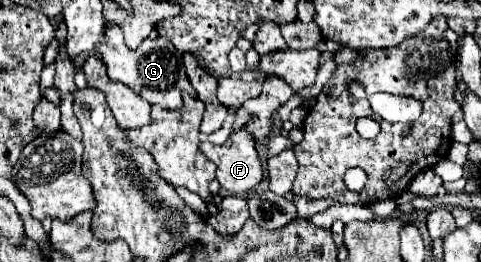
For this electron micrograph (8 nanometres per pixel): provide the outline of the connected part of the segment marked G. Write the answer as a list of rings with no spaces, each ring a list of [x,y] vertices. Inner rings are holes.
[[[106,25],[106,41],[102,41],[102,45],[98,45],[98,51],[108,67],[108,77],[124,83],[134,93],[138,93],[142,99],[146,99],[150,105],[160,105],[162,109],[174,111],[184,105],[182,93],[190,93],[192,97],[196,97],[196,93],[186,77],[186,71],[182,69],[182,65],[184,65],[182,55],[164,37],[144,39],[138,45],[138,49],[132,51],[124,45],[124,35],[120,33],[120,29]]]

